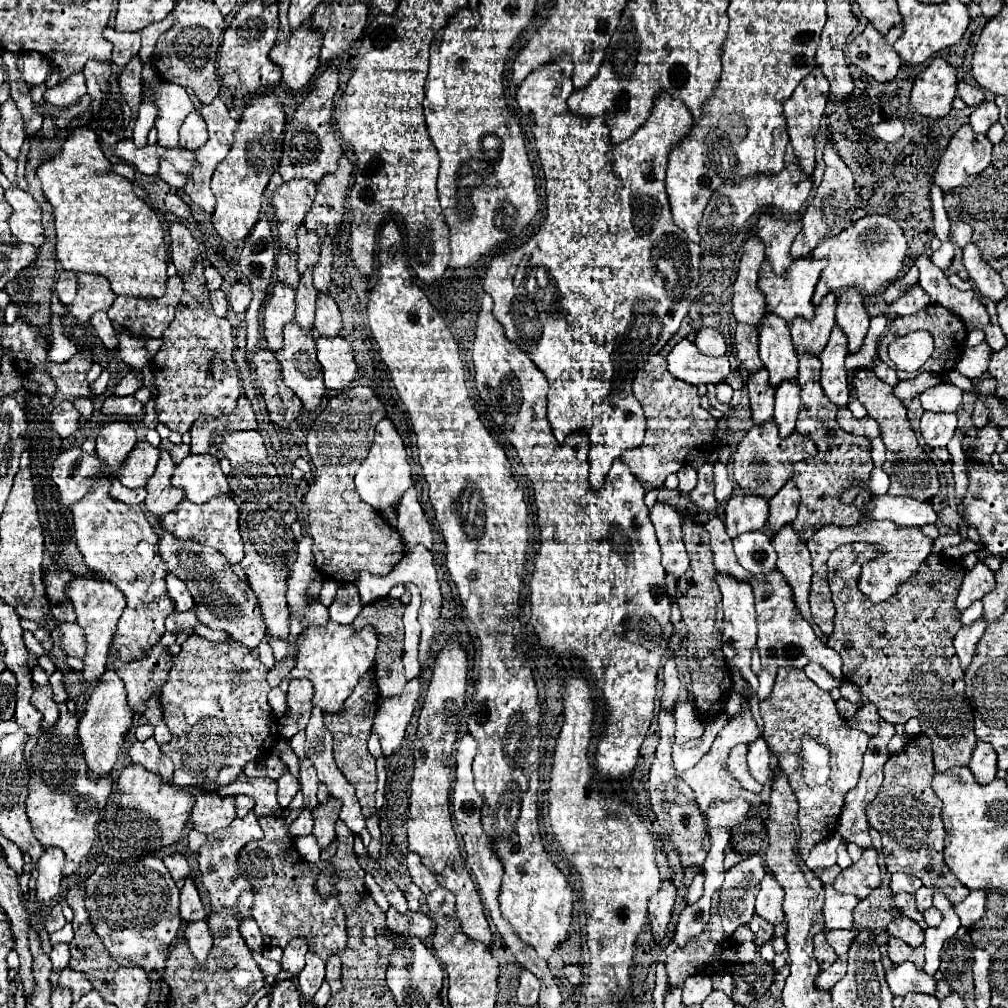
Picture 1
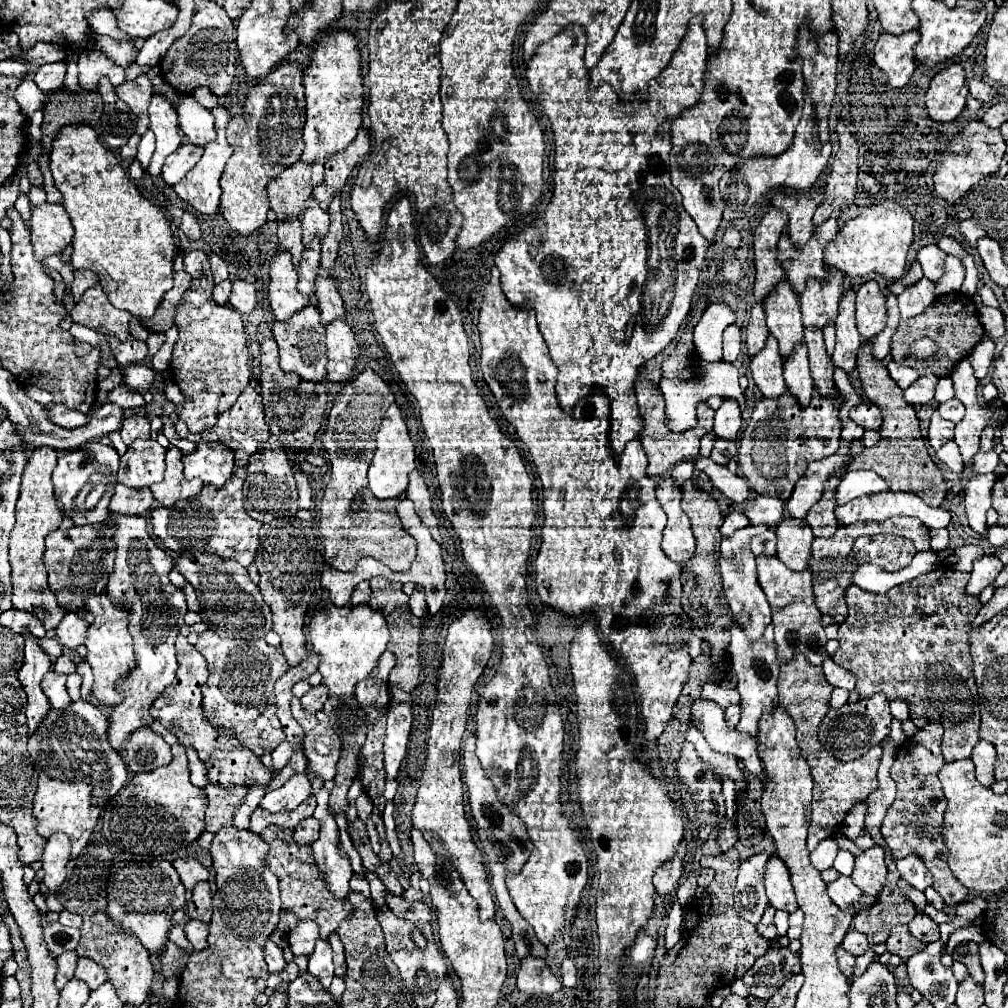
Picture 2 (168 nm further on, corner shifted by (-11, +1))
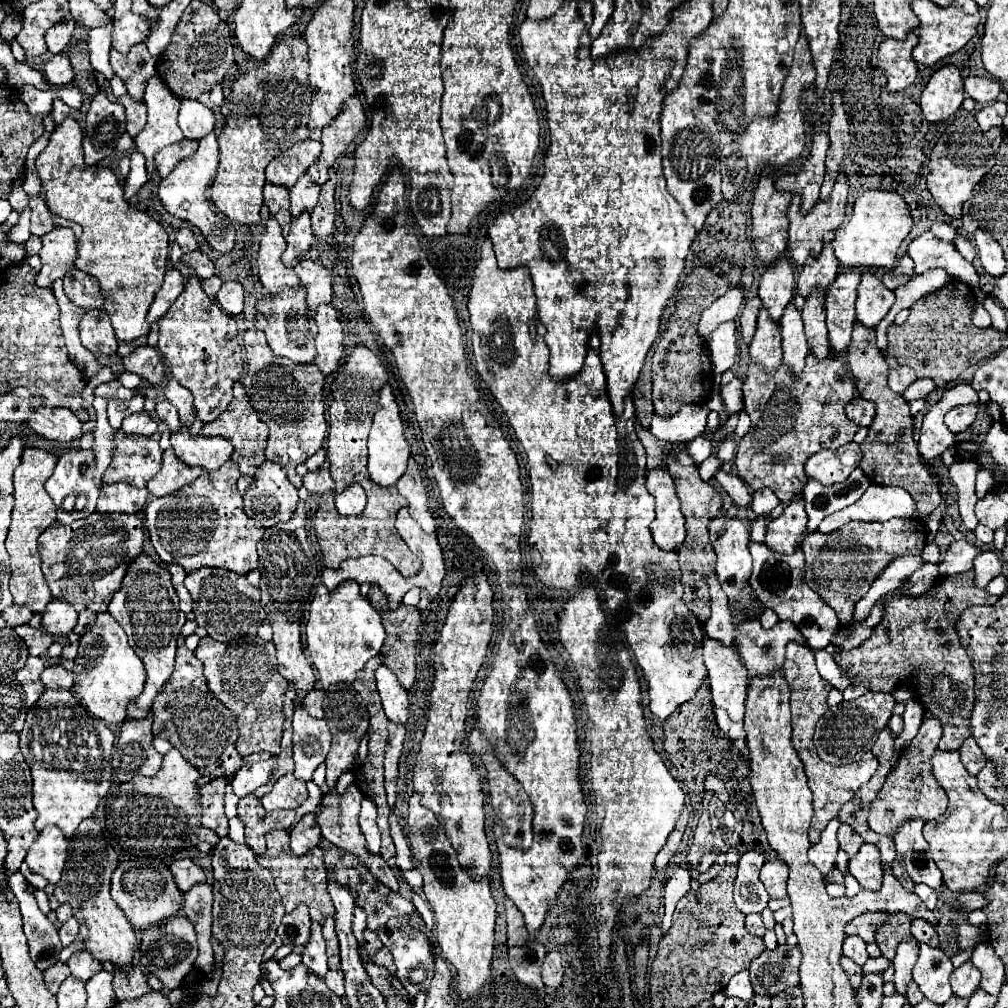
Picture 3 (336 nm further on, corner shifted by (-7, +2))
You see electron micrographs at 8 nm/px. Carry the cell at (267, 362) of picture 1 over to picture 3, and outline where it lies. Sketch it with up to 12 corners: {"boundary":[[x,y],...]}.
{"boundary":[[243,333],[243,387],[265,459],[301,487],[325,439],[323,373]]}

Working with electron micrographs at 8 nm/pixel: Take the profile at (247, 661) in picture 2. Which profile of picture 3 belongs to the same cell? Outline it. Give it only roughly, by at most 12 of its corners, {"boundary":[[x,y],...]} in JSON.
{"boundary":[[205,637],[195,655],[237,715],[239,755],[277,755],[289,683],[273,643]]}

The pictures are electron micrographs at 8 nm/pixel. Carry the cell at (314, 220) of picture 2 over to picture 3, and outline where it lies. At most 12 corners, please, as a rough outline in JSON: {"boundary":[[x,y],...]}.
{"boundary":[[309,175],[289,189],[291,215],[317,205],[319,185]]}

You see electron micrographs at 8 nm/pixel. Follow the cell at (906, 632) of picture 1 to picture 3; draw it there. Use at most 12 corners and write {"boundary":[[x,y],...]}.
{"boundary":[[963,575],[895,597],[863,645],[837,647],[857,683],[909,685],[943,723],[971,735],[973,665],[955,623],[997,597]]}

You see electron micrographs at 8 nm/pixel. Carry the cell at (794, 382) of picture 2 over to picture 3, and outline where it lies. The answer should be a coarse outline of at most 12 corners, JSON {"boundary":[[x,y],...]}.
{"boundary":[[793,303],[779,325],[783,363],[795,373],[805,367],[809,347],[803,319]]}

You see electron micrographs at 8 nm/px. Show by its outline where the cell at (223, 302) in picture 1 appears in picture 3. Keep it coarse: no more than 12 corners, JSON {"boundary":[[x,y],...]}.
{"boundary":[[213,275],[201,281],[207,297],[215,299],[221,279]]}

